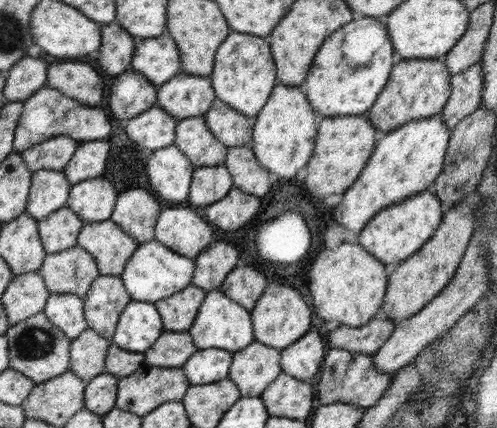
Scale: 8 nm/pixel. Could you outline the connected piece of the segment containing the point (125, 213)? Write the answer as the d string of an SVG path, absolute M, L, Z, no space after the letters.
M142 188L122 191L109 220L140 244L152 241L156 220L162 212L160 201L152 192Z

